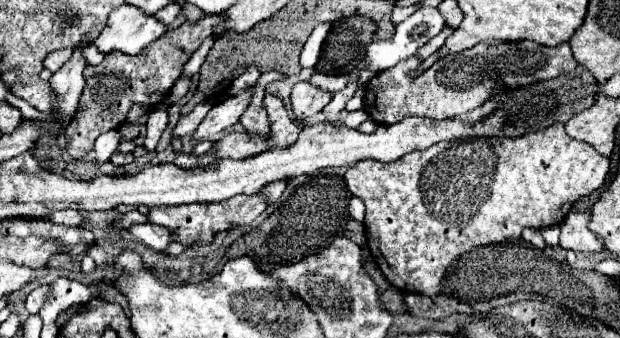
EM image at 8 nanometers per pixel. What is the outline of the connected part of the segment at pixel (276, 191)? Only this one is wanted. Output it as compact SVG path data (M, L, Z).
M274 182L274 184L268 184L268 188L262 188L262 194L266 196L268 204L274 204L282 196L284 188L286 188L286 182Z

